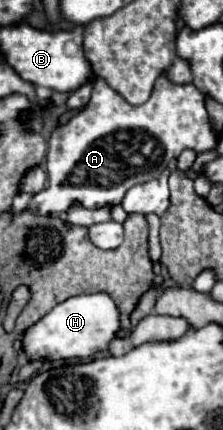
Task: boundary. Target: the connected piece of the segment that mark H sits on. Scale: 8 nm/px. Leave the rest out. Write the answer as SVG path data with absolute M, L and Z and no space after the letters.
M82 294L74 296L56 308L52 308L44 318L32 324L22 336L22 350L28 360L54 362L68 358L90 358L96 352L106 352L112 338L120 328L120 314L114 300L108 294Z

